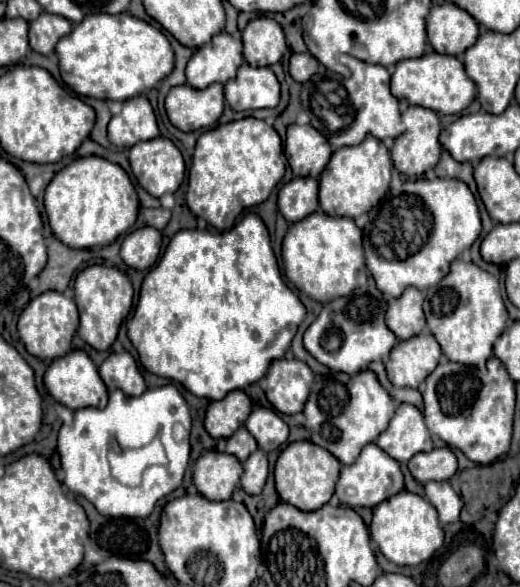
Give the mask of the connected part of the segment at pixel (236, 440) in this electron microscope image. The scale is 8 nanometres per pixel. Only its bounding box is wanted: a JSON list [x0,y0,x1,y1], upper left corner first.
[225,426,257,462]

